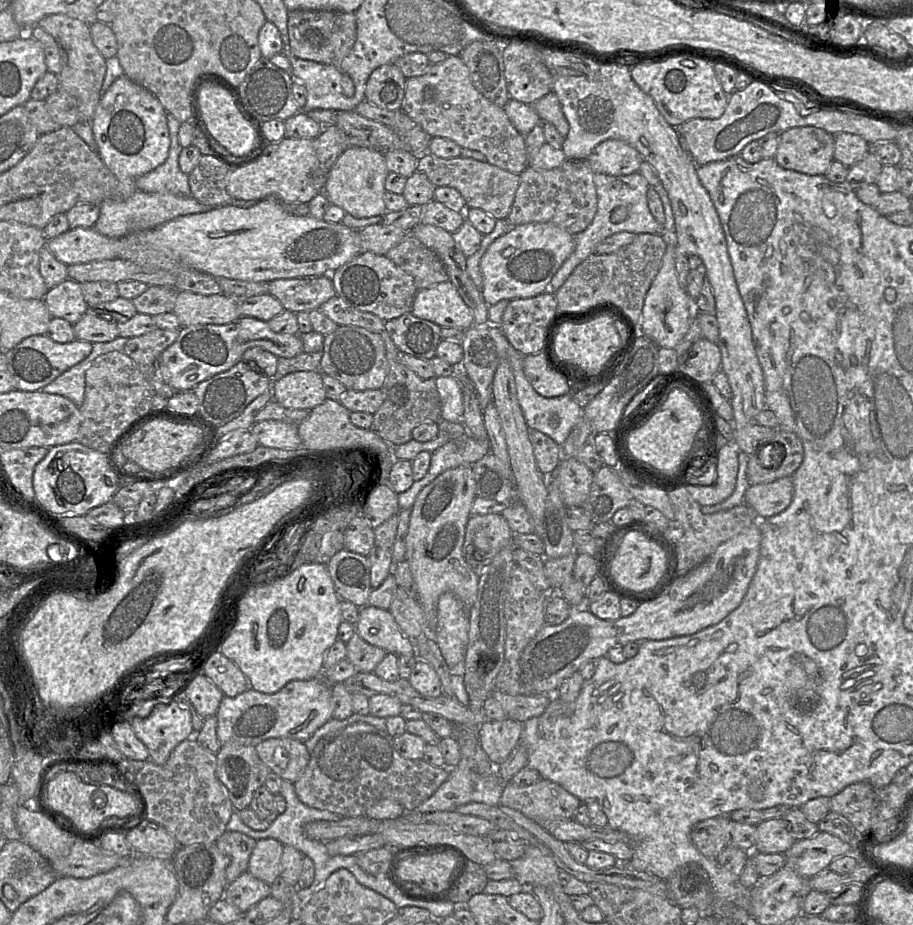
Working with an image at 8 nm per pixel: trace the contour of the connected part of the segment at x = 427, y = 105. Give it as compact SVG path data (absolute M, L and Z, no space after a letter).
M449 55L442 63L431 64L423 75L407 78L402 111L430 136L448 138L462 148L479 151L489 164L516 174L520 174L528 166L525 137L512 125L503 108L496 106L476 90L460 56Z

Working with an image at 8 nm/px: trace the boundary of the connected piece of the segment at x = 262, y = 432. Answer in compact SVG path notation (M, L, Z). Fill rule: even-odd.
M265 420L254 423L251 431L261 446L288 450L295 450L302 446L298 425L278 420Z

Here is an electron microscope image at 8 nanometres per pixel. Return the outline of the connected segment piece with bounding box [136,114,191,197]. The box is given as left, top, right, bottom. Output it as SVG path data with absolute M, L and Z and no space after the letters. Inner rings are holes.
M167 114L170 134L170 149L166 161L136 179L137 190L145 193L173 194L191 196L188 175L181 171L179 156L183 149L178 141L181 123L172 115Z

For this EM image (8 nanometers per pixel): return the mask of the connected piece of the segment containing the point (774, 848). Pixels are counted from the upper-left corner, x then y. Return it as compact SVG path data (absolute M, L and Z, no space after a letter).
M767 819L756 826L756 844L753 851L763 854L784 854L795 841L783 819Z

